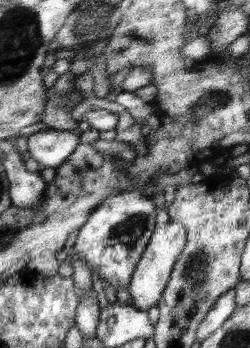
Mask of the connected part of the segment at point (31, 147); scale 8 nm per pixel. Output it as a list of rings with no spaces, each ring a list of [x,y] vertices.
[[[47,127],[46,130],[28,135],[27,147],[30,157],[38,161],[42,168],[58,168],[68,160],[80,145],[81,131],[58,130]]]

